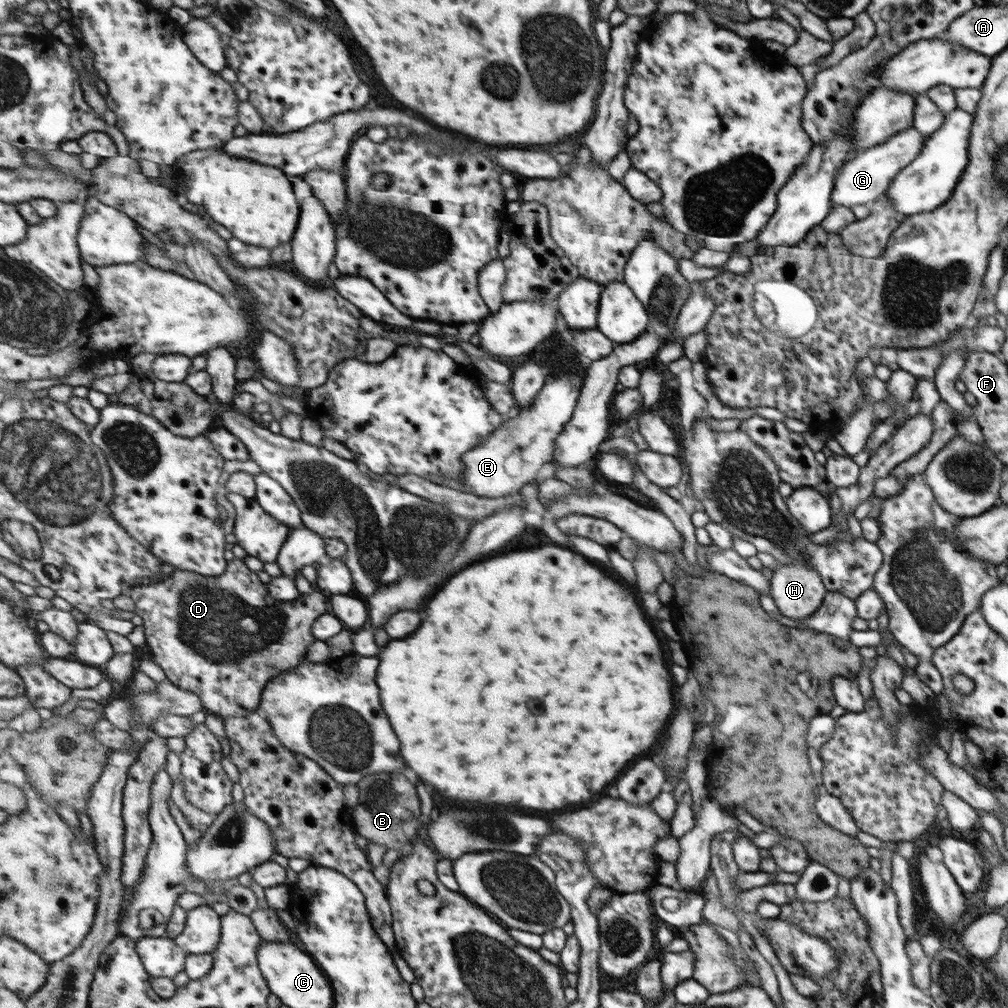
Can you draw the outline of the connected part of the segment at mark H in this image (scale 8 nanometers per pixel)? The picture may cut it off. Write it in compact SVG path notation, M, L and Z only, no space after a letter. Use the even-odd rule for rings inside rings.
M805 562L778 567L769 580L769 595L777 611L797 622L809 618L826 594L819 574Z

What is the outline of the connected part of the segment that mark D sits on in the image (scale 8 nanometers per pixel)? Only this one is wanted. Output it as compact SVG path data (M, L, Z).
M239 558L229 562L227 571L219 577L205 577L199 573L177 569L170 576L165 576L165 578L157 582L155 581L155 584L133 587L128 594L135 600L136 609L133 612L141 617L144 622L146 646L151 660L165 672L167 678L174 682L178 688L197 694L199 701L203 701L203 705L206 706L205 711L214 712L222 716L223 719L230 718L230 716L249 716L252 714L254 710L260 708L262 694L265 686L270 682L270 678L300 666L302 657L308 654L310 646L316 641L315 634L313 634L313 625L316 624L319 617L327 613L327 600L329 600L329 596L322 590L319 590L317 586L313 588L313 593L300 595L295 601L275 600L273 596L269 595L269 584L263 584L261 576L257 576L255 572L252 572L248 568L248 564L245 564L245 560L239 560Z

